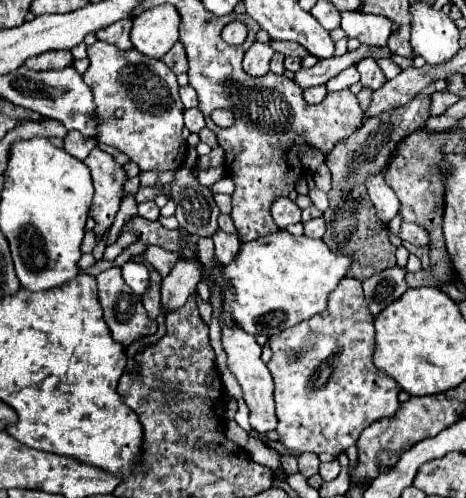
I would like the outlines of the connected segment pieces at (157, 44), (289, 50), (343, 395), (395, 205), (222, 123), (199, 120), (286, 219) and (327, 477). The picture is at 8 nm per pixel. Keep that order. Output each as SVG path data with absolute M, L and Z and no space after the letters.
M162 4L134 18L130 40L138 52L160 60L178 40L180 16L174 6Z
M270 40L270 46L274 52L280 52L284 56L298 56L304 58L308 52L304 48L300 48L296 42L280 42L280 40Z
M344 278L340 286L328 296L328 306L324 314L308 318L280 334L270 336L272 358L266 364L274 380L274 402L278 428L282 442L298 452L328 452L338 456L342 450L356 444L360 432L380 418L388 418L398 410L400 386L386 374L378 374L372 364L374 348L374 316L366 308L362 294L362 282L354 278Z
M370 174L366 178L366 192L368 192L370 202L376 208L378 218L384 224L388 224L398 214L400 202L398 202L394 190L384 182L384 174Z
M216 110L216 112L212 114L212 120L214 120L216 126L228 128L228 126L232 126L232 122L234 122L234 114L232 114L230 110Z
M188 108L184 110L184 126L190 130L190 132L200 132L206 122L204 122L204 116L200 114L198 108Z
M278 198L272 204L272 218L278 228L286 228L288 224L300 222L300 208L290 198Z
M334 460L334 462L326 462L326 464L320 464L320 476L322 476L324 482L334 480L334 478L338 476L338 472L340 472L340 464L338 464L338 460Z

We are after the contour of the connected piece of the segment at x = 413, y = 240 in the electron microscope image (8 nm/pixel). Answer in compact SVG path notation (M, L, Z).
M402 222L398 236L400 236L402 242L410 242L410 244L416 244L416 246L428 246L430 244L428 232L422 226L418 226L418 224Z

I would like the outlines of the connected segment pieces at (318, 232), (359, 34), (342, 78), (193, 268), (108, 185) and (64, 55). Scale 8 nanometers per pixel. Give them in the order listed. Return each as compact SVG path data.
M316 218L316 220L304 222L304 236L310 236L310 238L322 238L324 232L326 232L324 218Z
M342 12L342 30L348 38L360 40L360 44L382 48L392 34L392 22L384 16L364 12Z
M351 66L340 72L334 78L331 78L326 83L327 92L340 91L346 88L350 88L353 84L360 80L359 72L356 70L356 66Z
M180 258L170 274L162 280L162 306L170 312L184 306L190 294L196 292L196 284L202 280L202 266L196 260Z
M100 148L92 150L90 156L84 160L84 164L92 172L92 182L96 190L88 216L96 222L94 234L96 242L100 242L108 232L108 228L112 226L114 216L120 208L120 200L124 196L124 182L128 180L128 176L126 170Z
M56 50L56 52L44 52L40 56L28 58L24 66L32 70L62 70L72 64L72 52L70 50Z

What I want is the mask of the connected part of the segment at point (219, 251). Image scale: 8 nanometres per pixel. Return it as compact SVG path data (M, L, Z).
M218 230L214 236L214 246L216 246L216 258L220 260L220 264L228 264L232 262L232 258L236 256L238 248L240 248L240 240L236 234L224 234L224 230Z

